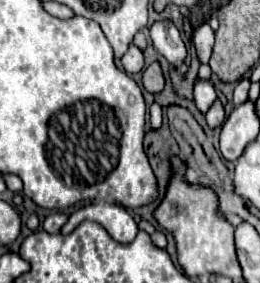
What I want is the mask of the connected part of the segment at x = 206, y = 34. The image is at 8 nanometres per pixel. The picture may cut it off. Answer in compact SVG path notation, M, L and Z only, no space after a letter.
M204 23L194 33L194 47L196 47L196 55L198 55L200 63L208 63L210 61L212 45L214 45L214 31L210 29L208 23Z

